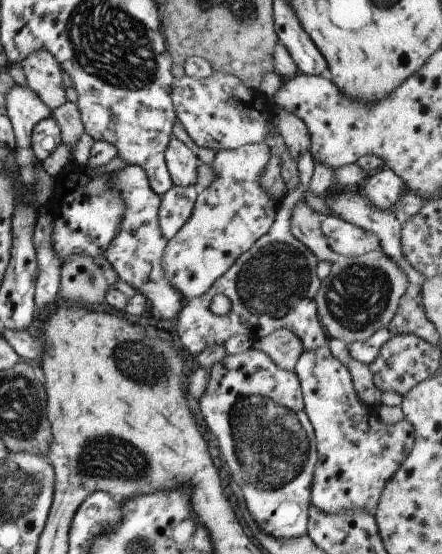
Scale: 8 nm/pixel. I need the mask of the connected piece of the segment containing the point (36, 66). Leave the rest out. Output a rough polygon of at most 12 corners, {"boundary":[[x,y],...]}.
{"boundary":[[44,48],[20,63],[53,111],[67,102],[61,67]]}

